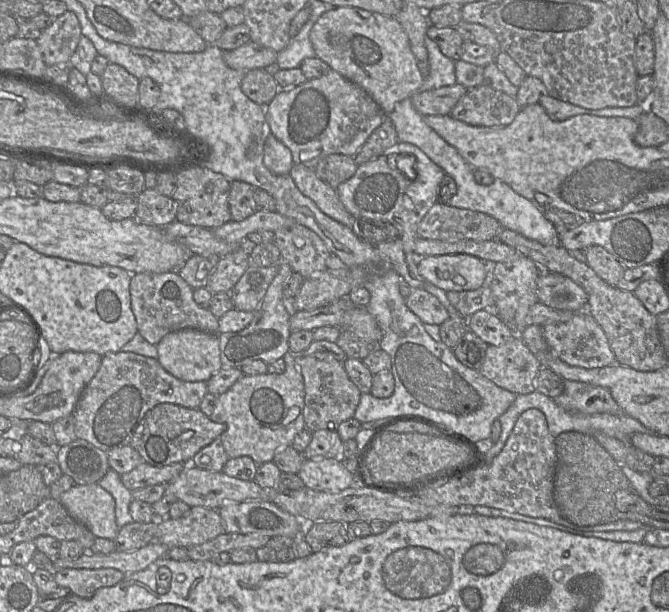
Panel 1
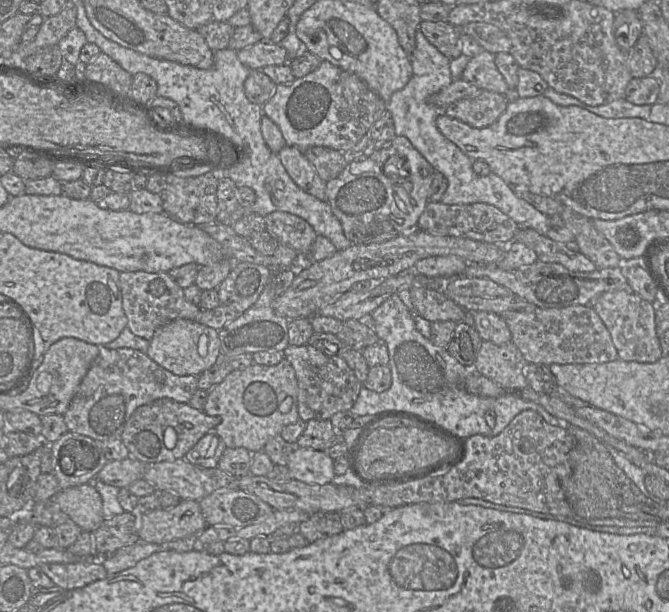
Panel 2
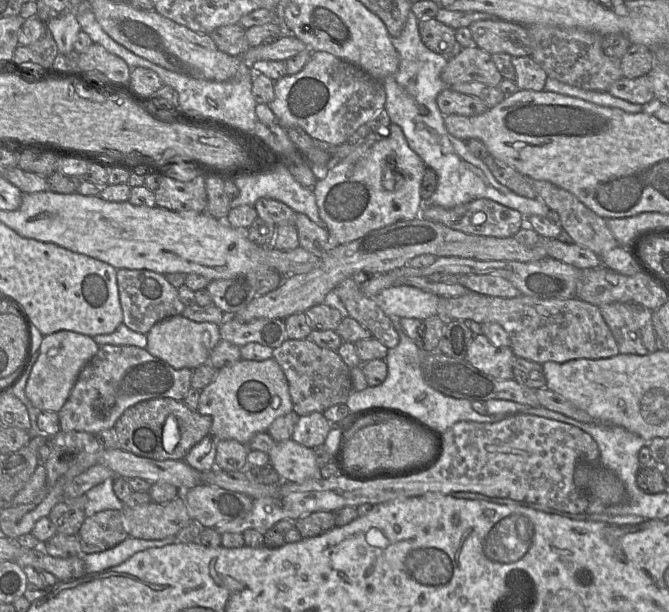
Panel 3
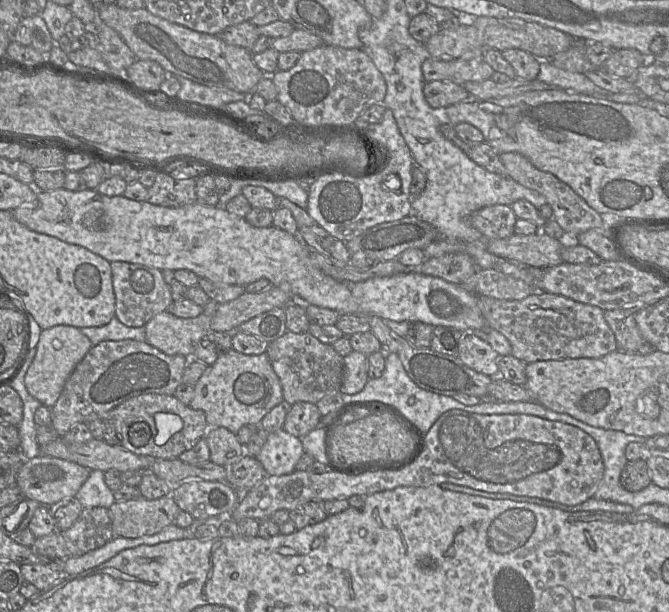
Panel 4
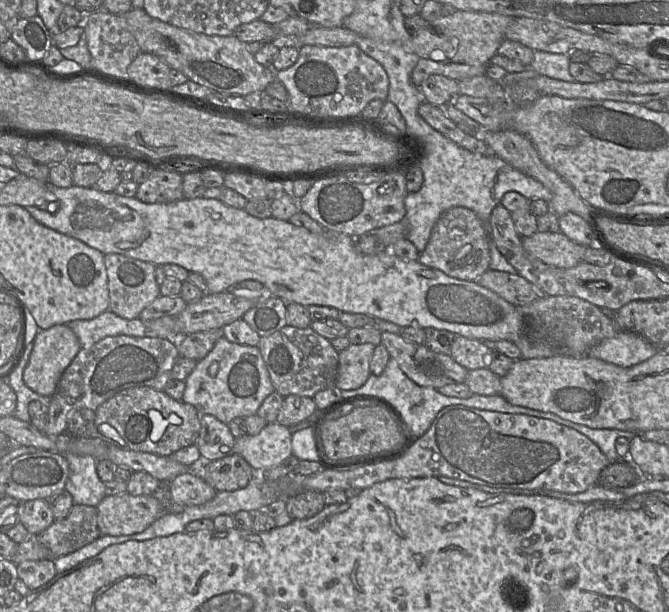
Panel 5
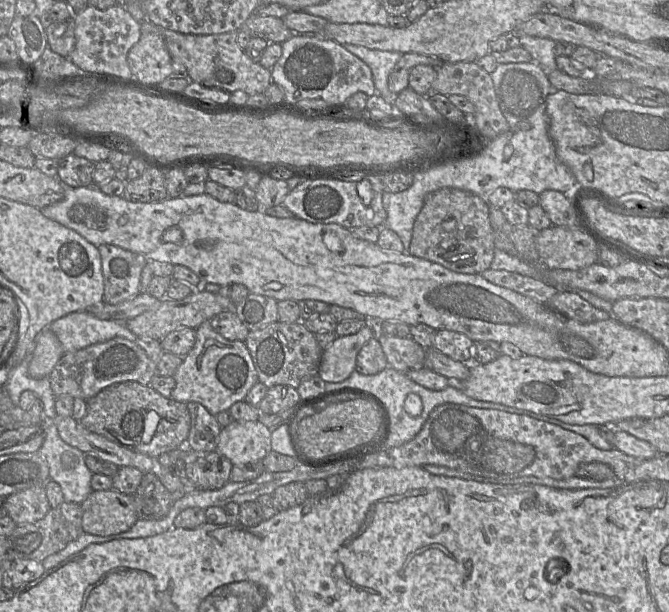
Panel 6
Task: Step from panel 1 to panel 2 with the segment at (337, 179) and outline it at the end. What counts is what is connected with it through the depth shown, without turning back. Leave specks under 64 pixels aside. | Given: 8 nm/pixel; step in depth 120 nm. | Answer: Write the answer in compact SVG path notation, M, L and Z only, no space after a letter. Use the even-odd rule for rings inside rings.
M309 147L304 155L325 182L337 178L347 165L343 152L328 147Z

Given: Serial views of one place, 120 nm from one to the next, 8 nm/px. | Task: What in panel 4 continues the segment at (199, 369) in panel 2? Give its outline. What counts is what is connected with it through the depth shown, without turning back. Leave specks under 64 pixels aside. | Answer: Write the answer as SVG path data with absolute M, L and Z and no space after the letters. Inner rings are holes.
M209 300L203 312L195 318L180 318L167 311L152 317L145 324L146 342L167 355L183 355L191 358L197 343L211 332L211 320L217 310L218 303Z

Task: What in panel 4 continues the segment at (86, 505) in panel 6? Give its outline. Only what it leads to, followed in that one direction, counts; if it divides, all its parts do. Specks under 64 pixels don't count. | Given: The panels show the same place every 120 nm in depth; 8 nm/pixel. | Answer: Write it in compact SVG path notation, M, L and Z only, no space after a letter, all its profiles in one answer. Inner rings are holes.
M171 496L155 500L141 497L128 501L116 501L108 510L114 537L125 538L139 538L159 533L165 527L174 524L178 513L181 511Z

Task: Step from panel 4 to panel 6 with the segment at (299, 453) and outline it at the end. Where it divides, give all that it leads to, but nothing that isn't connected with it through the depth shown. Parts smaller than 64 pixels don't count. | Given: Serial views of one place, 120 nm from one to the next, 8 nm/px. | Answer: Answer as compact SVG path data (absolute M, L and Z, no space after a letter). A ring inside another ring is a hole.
M233 420L221 429L216 452L235 466L259 464L272 450L271 433L260 421Z

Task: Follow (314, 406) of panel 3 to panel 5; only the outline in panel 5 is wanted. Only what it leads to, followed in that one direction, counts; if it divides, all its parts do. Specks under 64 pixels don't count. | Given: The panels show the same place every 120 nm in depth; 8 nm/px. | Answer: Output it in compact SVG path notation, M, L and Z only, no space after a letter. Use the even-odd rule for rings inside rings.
M285 325L275 333L261 337L257 347L275 391L283 398L289 395L313 398L317 392L335 386L338 352L330 340L316 333L310 326L296 328Z

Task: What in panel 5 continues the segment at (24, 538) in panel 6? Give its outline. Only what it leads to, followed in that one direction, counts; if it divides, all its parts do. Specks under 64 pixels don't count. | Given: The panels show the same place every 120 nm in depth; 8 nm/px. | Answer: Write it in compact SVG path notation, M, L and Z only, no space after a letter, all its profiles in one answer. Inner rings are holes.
M74 504L68 515L55 520L37 539L50 551L52 559L70 554L101 536L95 506Z

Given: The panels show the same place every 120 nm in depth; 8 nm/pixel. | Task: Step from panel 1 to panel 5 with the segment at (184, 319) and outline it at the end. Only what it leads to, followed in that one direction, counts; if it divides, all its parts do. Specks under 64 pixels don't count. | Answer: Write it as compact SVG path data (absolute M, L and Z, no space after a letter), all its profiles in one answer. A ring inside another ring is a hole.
M111 253L104 255L109 291L109 311L126 318L139 318L144 308L160 296L160 286L156 282L156 265L134 259L122 254Z

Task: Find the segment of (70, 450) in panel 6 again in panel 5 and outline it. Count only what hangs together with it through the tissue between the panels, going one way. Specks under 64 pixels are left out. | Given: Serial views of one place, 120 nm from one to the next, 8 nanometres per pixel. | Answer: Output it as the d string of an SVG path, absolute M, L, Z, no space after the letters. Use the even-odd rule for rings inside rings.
M62 454L69 464L69 476L65 489L71 494L74 504L97 506L106 496L105 484L97 474L97 460L90 455Z

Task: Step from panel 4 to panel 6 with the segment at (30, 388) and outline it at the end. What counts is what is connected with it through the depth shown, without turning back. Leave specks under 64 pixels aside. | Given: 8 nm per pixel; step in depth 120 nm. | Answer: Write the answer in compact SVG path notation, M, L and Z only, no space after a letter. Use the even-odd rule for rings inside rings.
M49 328L44 329L35 338L29 376L33 379L49 377L63 355L64 350L57 336Z

